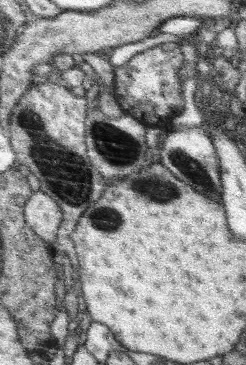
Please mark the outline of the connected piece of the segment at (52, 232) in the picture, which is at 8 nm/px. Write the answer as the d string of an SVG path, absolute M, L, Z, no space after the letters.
M40 189L27 200L23 208L27 225L49 243L58 239L59 227L63 222L63 211L59 203Z

